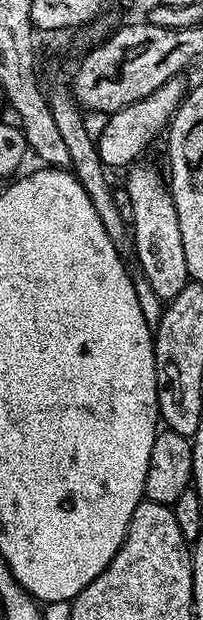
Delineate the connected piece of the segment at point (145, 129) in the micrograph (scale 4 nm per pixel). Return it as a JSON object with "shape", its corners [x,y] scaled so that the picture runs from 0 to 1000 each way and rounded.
{"shape":[[[901,123],[847,124],[818,134],[798,134],[798,140],[778,140],[778,147],[719,153],[719,160],[680,160],[527,190],[512,213],[473,223],[488,253],[527,271],[645,268],[759,221],[783,213],[793,216],[823,210],[852,182],[916,155],[906,129]]]}

